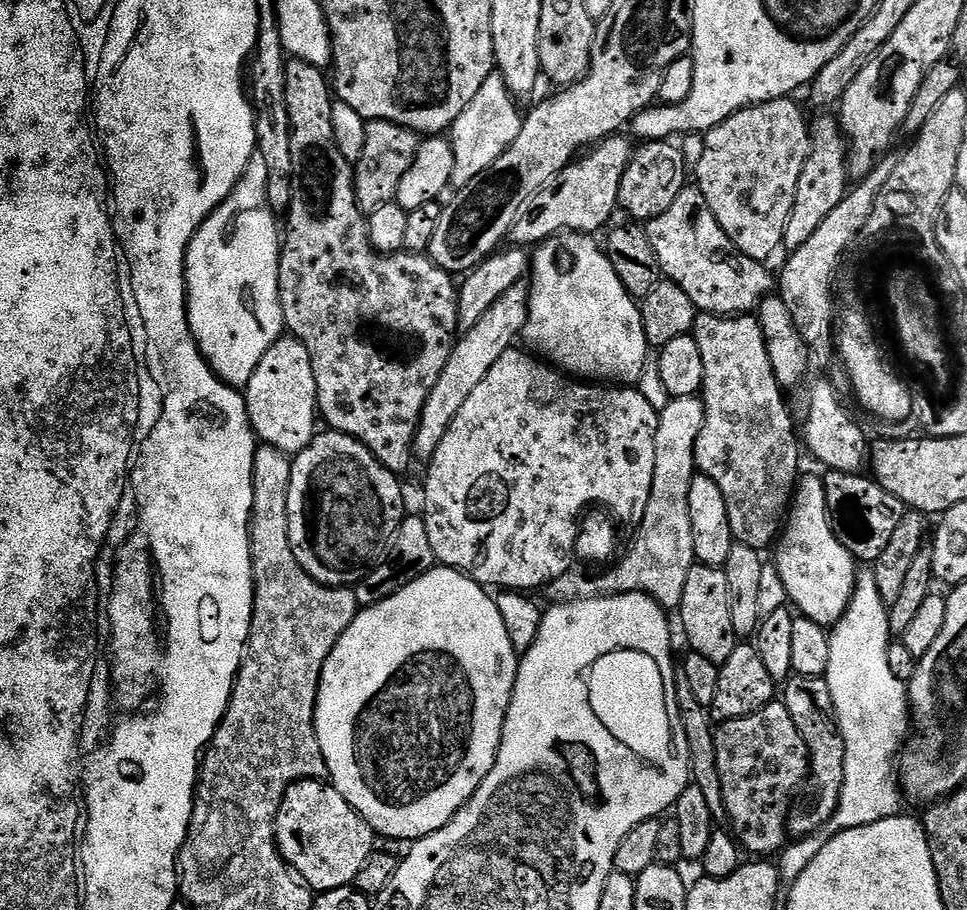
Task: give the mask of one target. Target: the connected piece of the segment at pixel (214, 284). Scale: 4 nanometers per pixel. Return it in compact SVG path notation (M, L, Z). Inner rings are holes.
M258 154L250 158L242 178L234 186L234 190L222 201L213 212L202 222L200 229L194 234L194 238L188 243L188 253L184 259L184 283L186 285L186 299L188 301L188 324L192 328L192 336L200 347L200 353L204 355L204 361L212 368L214 375L233 388L243 389L250 382L254 370L258 370L258 362L262 362L262 354L274 346L274 342L285 335L284 315L280 305L280 283L278 282L278 266L280 265L280 253L282 251L282 232L276 229L277 213L273 212L266 198L266 162Z

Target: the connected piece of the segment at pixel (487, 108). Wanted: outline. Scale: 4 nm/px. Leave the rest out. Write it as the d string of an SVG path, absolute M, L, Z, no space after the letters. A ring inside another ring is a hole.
M493 74L482 82L482 90L474 94L474 102L458 114L458 118L450 129L450 139L454 150L454 174L451 187L459 190L474 182L484 172L489 172L502 158L504 151L518 138L524 128L524 116L518 105L517 97L506 86L504 77Z

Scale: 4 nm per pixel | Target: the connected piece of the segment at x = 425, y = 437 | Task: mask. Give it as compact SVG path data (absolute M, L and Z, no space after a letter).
M527 279L520 280L478 322L473 328L467 329L457 339L456 345L452 347L452 354L446 364L446 370L442 372L442 378L438 378L438 383L434 390L430 392L430 398L426 400L426 406L420 415L416 437L412 443L412 454L417 461L427 462L434 458L438 450L438 445L442 443L442 438L446 438L446 430L450 430L450 422L458 415L458 410L470 398L470 393L482 383L482 378L490 374L490 368L502 358L502 354L513 351L512 344L518 338L523 337L524 328L528 324L528 294L530 284Z

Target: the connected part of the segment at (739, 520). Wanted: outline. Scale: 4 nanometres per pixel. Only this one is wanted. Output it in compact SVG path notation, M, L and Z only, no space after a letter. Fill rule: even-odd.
M709 312L697 315L696 324L690 333L702 354L704 387L704 425L702 434L694 446L694 458L699 475L710 478L710 482L722 490L726 498L726 514L730 514L732 539L737 544L767 550L777 543L786 523L788 509L792 502L801 475L800 452L802 444L798 439L798 428L792 425L788 404L784 401L774 366L770 366L770 354L766 350L766 338L755 315L715 316Z

